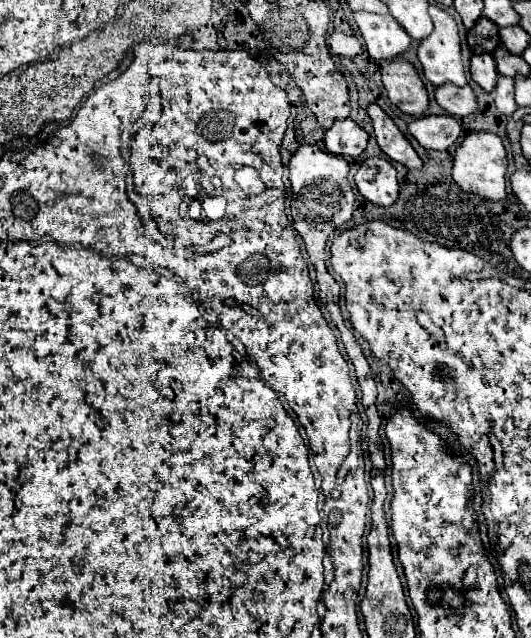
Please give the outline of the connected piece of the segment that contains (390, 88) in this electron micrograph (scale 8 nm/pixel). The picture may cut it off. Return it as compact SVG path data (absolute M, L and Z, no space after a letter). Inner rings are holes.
M395 59L383 65L383 87L389 101L407 115L423 115L429 105L427 89L415 71L415 67L405 59Z

